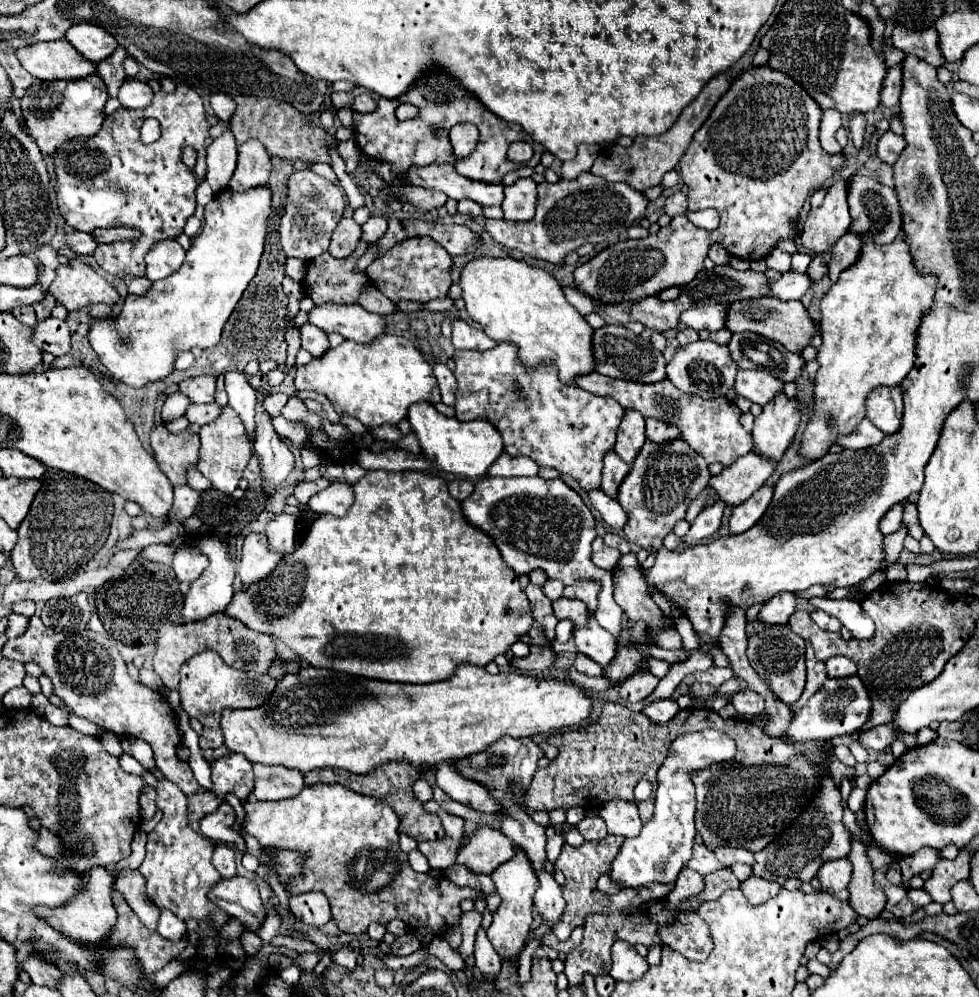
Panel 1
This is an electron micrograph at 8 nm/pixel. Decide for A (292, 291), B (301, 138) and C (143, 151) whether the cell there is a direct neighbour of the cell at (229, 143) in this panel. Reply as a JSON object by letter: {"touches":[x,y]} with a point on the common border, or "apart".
{"A":"apart","B":{"touches":[233,133]},"C":{"touches":[205,163]}}

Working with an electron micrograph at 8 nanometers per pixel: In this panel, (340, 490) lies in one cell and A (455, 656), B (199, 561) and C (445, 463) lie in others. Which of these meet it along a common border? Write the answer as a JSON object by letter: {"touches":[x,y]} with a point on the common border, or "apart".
{"A":{"touches":[347,510]},"B":"apart","C":"apart"}

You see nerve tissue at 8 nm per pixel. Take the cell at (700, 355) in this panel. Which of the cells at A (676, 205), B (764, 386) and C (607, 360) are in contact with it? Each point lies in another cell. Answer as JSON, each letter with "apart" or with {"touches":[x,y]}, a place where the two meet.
{"A":"apart","B":{"touches":[735,380]},"C":{"touches":[665,370]}}

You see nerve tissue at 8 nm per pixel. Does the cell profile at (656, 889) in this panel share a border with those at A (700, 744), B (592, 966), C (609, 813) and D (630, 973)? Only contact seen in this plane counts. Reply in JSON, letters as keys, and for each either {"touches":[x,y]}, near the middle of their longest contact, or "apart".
{"A":{"touches":[646,884]},"B":{"touches":[622,907]},"C":{"touches":[617,835]},"D":"apart"}

